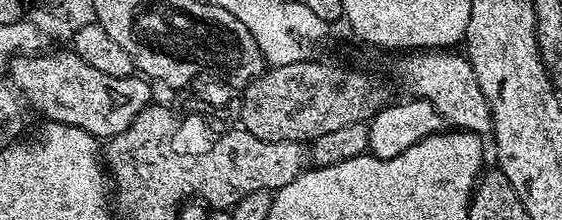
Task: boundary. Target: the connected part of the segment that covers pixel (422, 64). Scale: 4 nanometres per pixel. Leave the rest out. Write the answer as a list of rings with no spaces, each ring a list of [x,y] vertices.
[[[405,52],[397,62],[397,78],[406,90],[406,95],[415,98],[426,98],[441,113],[442,119],[450,127],[459,130],[470,130],[473,134],[489,136],[493,133],[493,117],[489,111],[487,100],[483,96],[483,88],[479,88],[479,80],[475,80],[475,72],[471,68],[468,57],[458,52]]]

